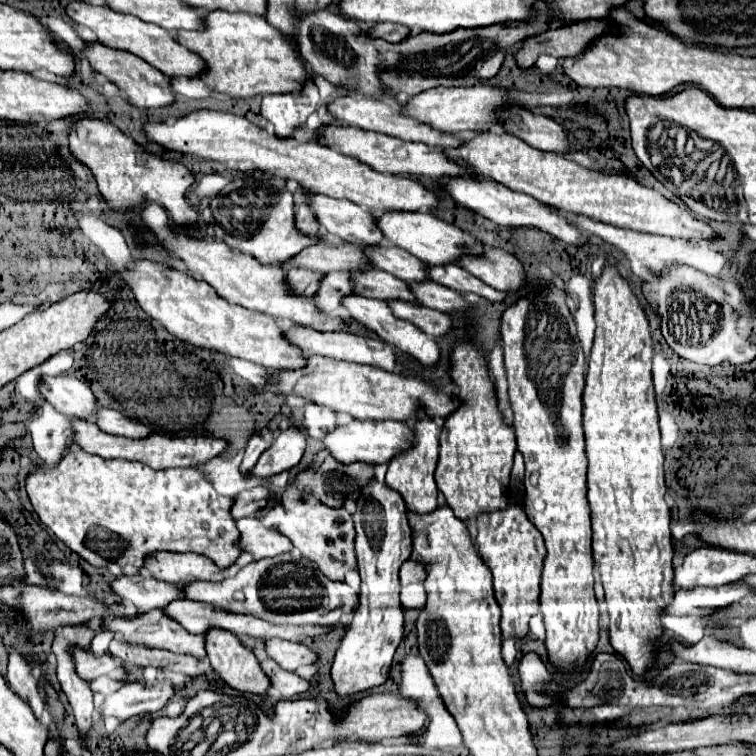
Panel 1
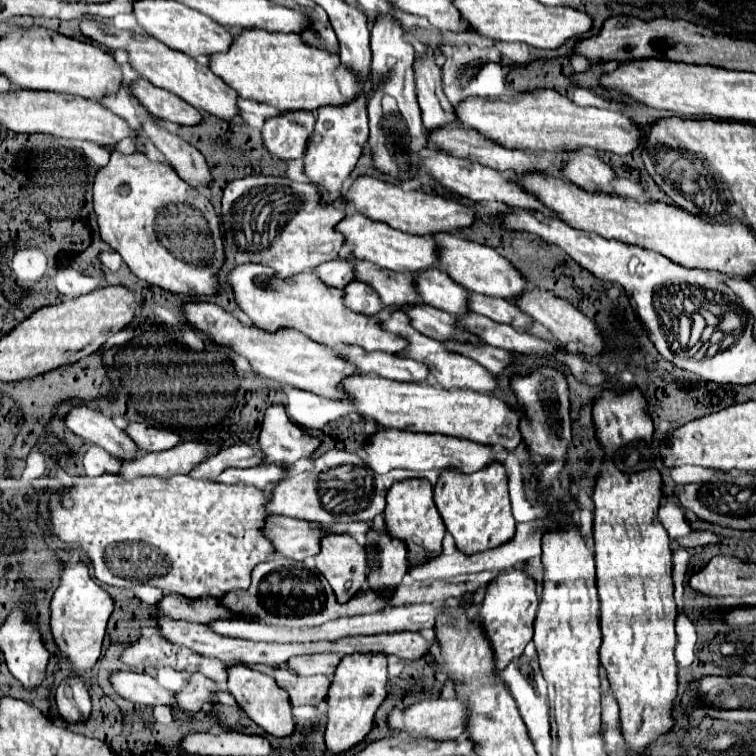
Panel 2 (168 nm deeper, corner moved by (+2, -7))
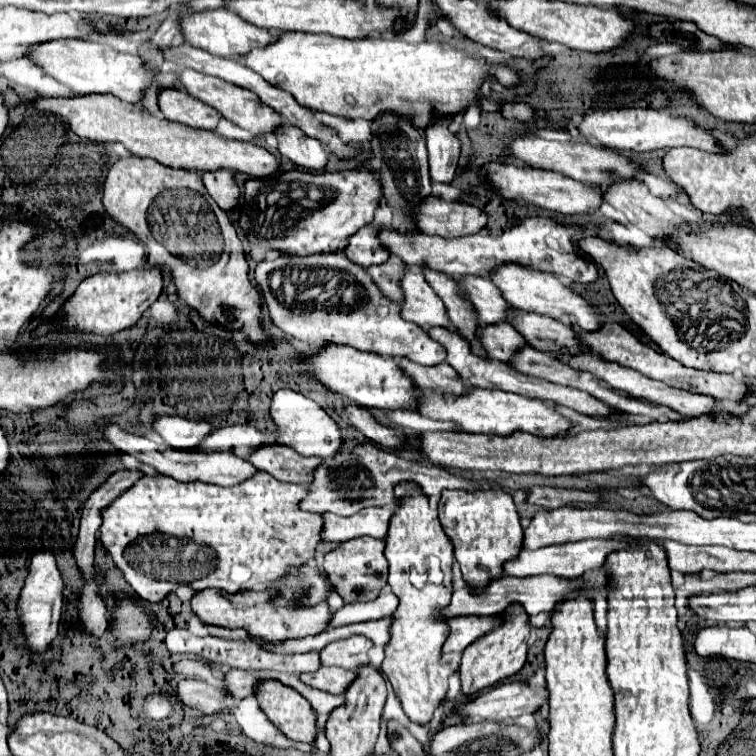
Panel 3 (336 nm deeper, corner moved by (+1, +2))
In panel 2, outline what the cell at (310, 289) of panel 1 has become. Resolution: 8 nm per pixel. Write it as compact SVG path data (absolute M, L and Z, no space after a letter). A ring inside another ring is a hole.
M338 258L332 262L324 262L318 268L314 268L314 274L332 288L344 288L348 282L354 280L354 270L352 270L352 262Z

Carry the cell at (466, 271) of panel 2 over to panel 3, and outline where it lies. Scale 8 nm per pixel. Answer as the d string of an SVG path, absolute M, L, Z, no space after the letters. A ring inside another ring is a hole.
M505 265L505 269L493 273L491 281L505 293L505 299L521 309L521 311L531 311L539 313L551 319L557 319L561 323L567 323L571 327L579 327L581 331L599 331L603 321L599 319L599 311L593 303L577 295L571 287L567 287L561 279L557 279L551 273L537 273L531 269L521 269L521 265Z

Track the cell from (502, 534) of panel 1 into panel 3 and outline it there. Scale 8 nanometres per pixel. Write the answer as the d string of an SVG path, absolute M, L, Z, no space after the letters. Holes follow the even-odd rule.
M509 607L509 611L503 613L503 625L495 629L493 633L481 637L481 641L475 641L463 651L459 675L461 675L461 691L465 695L473 695L485 687L493 687L495 683L515 675L525 665L527 655L527 639L529 639L529 615L523 611L523 607Z

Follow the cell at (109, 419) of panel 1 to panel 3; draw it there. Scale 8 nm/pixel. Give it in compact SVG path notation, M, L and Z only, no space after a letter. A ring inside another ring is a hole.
M159 417L155 421L155 431L173 447L173 449L199 449L203 439L213 431L213 425L207 421L191 421L183 417Z

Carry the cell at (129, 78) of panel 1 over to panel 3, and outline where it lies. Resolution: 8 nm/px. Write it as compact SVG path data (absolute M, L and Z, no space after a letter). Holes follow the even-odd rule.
M165 89L159 93L159 109L167 121L183 123L205 131L215 131L221 117L213 107L177 89Z

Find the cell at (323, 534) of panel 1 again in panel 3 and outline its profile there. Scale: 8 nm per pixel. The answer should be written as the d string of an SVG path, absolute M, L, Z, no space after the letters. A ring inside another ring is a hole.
M359 537L345 541L341 547L325 555L325 571L333 589L343 597L345 603L377 599L379 591L387 585L387 561L383 555L385 541L373 537Z

